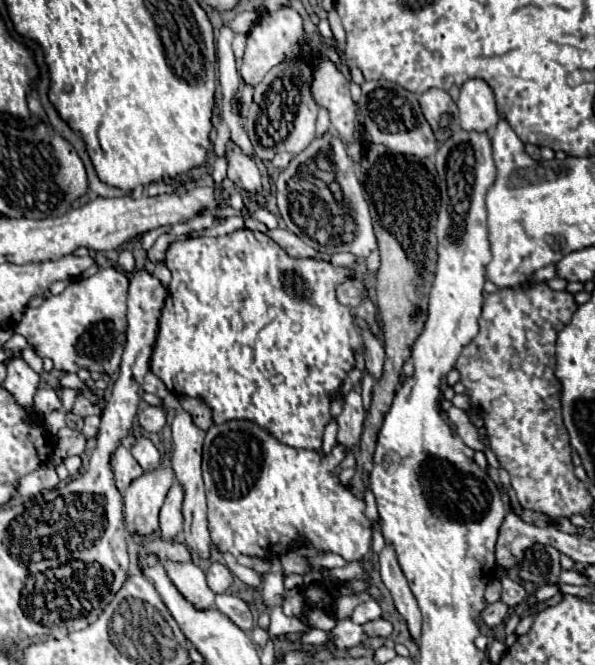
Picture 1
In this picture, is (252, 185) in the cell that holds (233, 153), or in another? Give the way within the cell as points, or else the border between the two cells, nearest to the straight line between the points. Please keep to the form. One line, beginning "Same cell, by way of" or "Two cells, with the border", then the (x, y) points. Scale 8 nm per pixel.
Same cell, by way of (240, 170)

